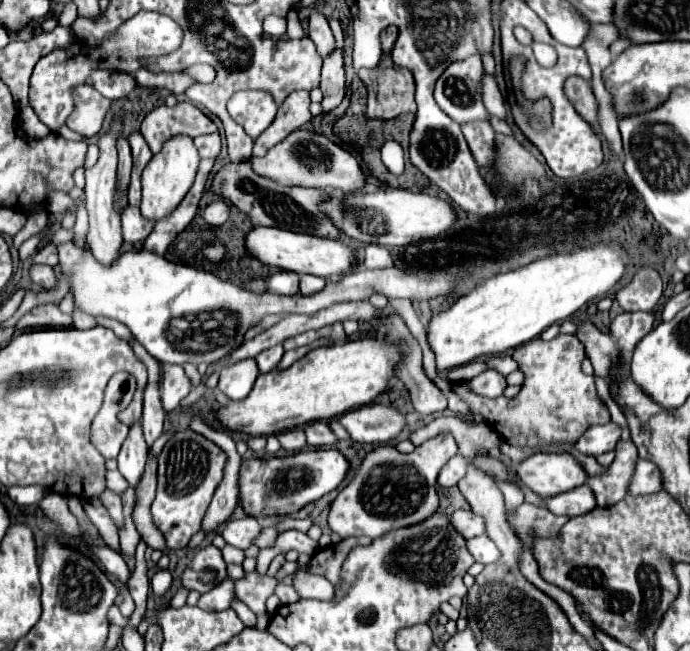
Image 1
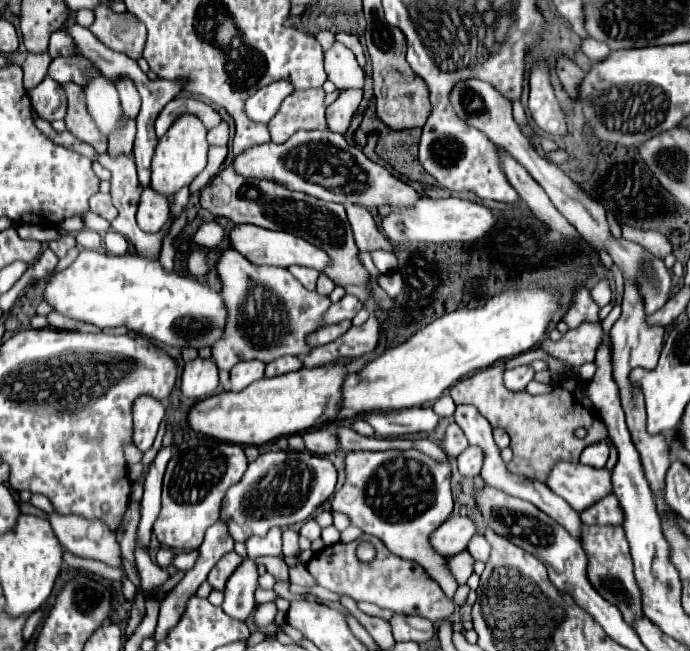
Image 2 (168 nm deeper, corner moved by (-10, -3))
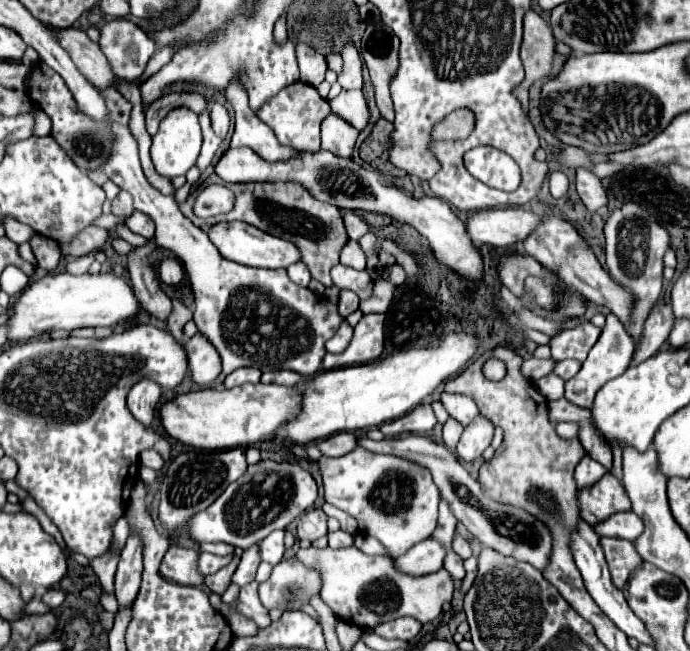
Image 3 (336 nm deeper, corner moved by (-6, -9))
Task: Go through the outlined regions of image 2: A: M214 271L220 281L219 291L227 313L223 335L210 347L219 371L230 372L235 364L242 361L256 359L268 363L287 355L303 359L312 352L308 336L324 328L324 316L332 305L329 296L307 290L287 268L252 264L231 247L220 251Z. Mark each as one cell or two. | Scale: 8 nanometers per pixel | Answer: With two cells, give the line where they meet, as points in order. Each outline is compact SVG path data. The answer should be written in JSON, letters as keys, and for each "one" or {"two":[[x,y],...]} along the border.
{"A":"one"}

